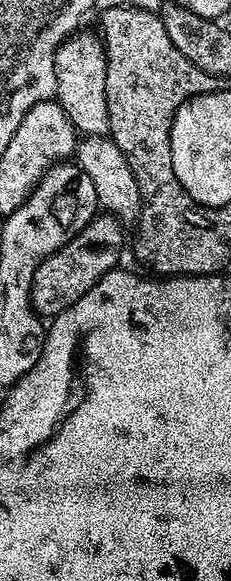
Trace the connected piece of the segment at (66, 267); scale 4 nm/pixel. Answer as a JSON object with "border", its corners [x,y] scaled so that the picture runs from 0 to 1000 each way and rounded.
{"border":[[[429,367],[359,394],[351,404],[312,408],[260,430],[225,435],[165,458],[139,477],[130,522],[182,546],[255,542],[294,525],[346,518],[416,484],[433,484],[472,466],[515,458],[511,444],[528,439],[528,403],[537,392],[489,370]]]}

